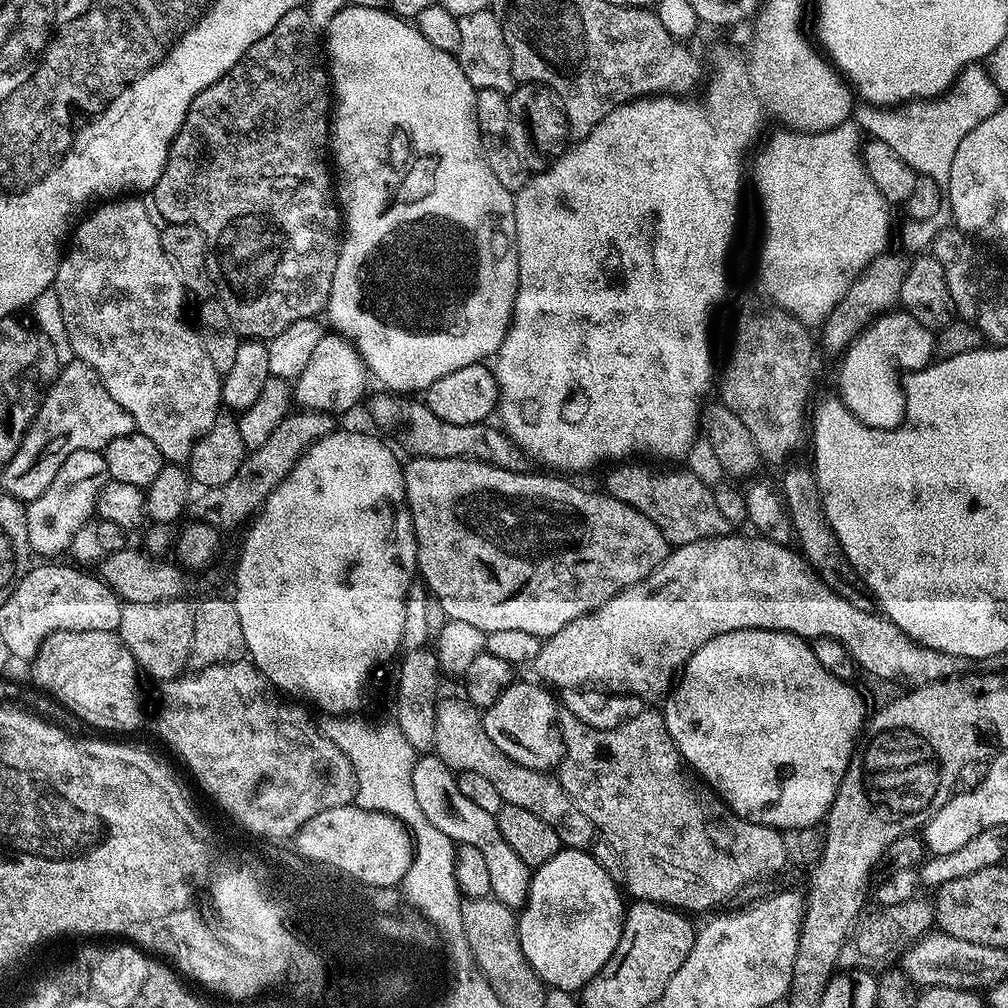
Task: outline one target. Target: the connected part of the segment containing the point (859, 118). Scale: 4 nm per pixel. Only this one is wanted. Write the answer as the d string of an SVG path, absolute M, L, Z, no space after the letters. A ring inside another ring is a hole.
M974 63L965 64L947 91L935 98L915 98L895 106L861 103L855 109L854 119L871 139L886 142L906 166L921 176L934 178L944 190L950 182L950 162L954 162L958 142L962 142L974 126L986 122L990 114L999 110L1001 103L1002 92L989 79L985 67Z

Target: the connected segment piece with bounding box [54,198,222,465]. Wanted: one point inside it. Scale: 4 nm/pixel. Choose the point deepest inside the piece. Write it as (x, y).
(122, 301)

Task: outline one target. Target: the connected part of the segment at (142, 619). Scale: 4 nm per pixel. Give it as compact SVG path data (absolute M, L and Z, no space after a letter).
M182 598L175 600L163 600L158 603L130 603L121 605L122 617L119 619L118 634L127 646L137 665L148 675L156 678L158 682L175 679L183 673L187 667L190 642L193 641L193 614L190 604L186 604Z

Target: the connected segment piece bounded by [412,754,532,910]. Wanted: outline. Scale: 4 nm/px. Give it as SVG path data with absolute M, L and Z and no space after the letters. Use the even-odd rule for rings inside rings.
M424 754L419 757L418 767L412 772L414 782L414 798L418 798L418 806L426 818L430 818L430 826L438 826L442 834L446 834L456 844L474 846L484 859L486 874L488 875L488 891L498 901L513 910L524 907L528 899L528 887L532 881L532 872L514 854L514 850L502 838L498 830L495 816L486 814L486 810L478 810L470 798L464 797L462 790L458 790L456 777L452 769L445 766L435 754Z

